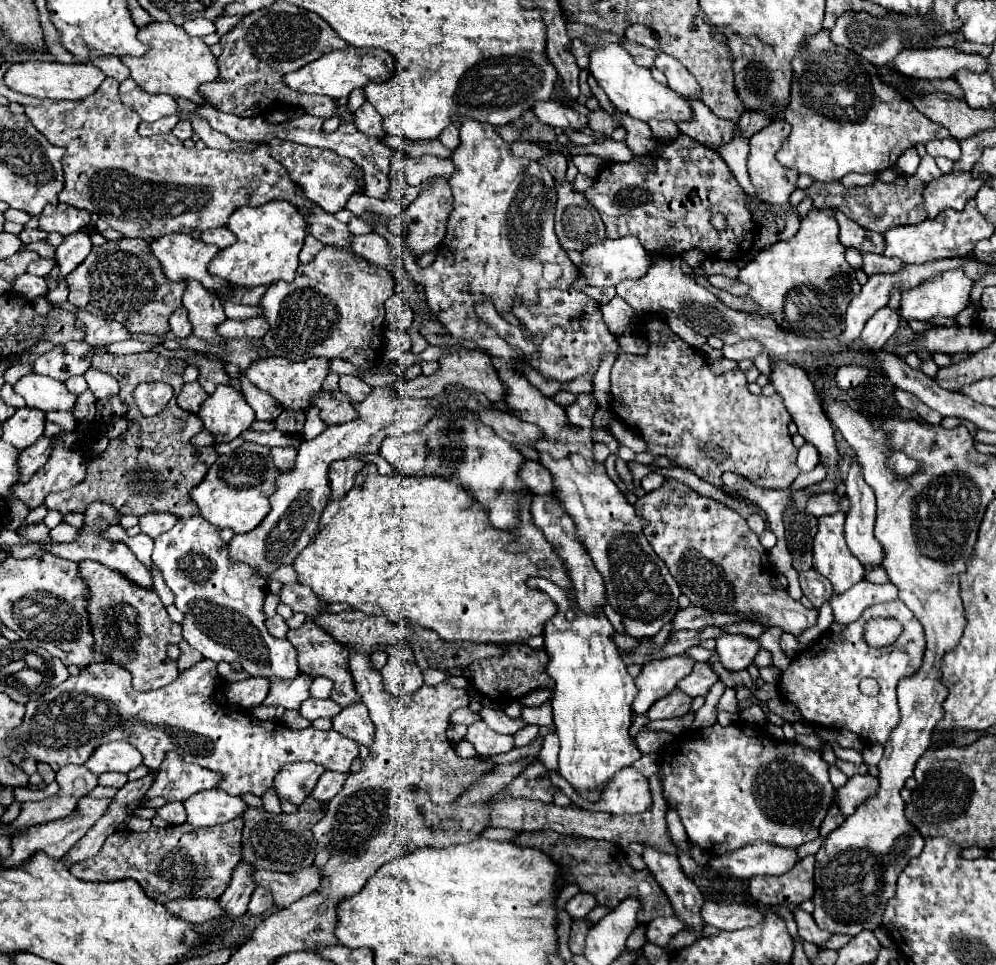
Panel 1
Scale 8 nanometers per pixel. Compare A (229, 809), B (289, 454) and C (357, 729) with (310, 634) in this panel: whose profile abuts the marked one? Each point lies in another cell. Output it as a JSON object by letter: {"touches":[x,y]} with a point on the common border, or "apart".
{"A":"apart","B":"apart","C":{"touches":[351,704]}}

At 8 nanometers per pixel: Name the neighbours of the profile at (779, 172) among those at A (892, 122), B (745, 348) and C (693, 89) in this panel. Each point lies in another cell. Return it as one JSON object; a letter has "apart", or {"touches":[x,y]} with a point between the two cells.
{"A":{"touches":[781,146]},"B":"apart","C":"apart"}

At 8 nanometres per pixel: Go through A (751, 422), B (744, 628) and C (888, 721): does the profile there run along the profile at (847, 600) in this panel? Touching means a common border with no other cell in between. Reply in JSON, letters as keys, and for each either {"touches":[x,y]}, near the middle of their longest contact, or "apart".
{"A":"apart","B":"apart","C":{"touches":[869,606]}}

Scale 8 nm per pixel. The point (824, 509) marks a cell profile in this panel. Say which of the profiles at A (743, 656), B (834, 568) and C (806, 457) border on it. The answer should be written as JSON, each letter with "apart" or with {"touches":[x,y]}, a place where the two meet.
{"A":"apart","B":{"touches":[833,513]},"C":"apart"}

